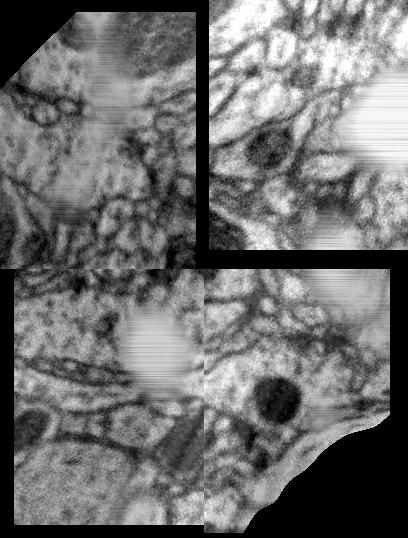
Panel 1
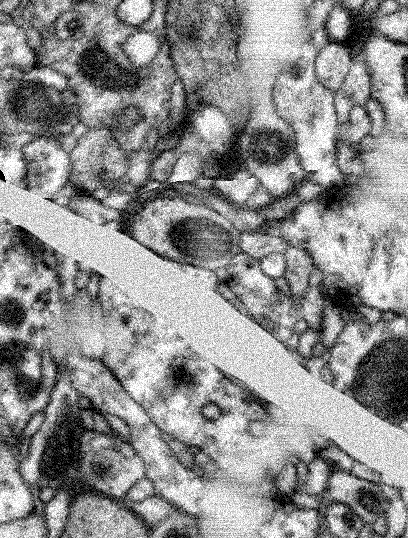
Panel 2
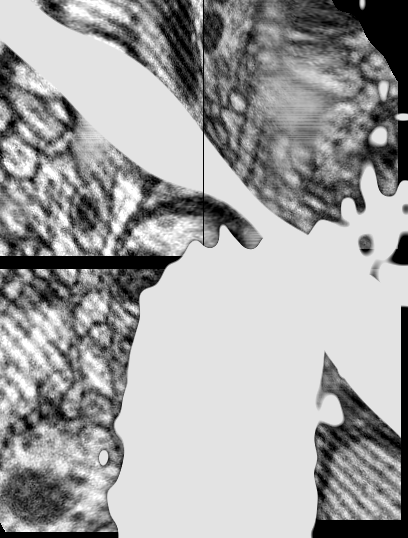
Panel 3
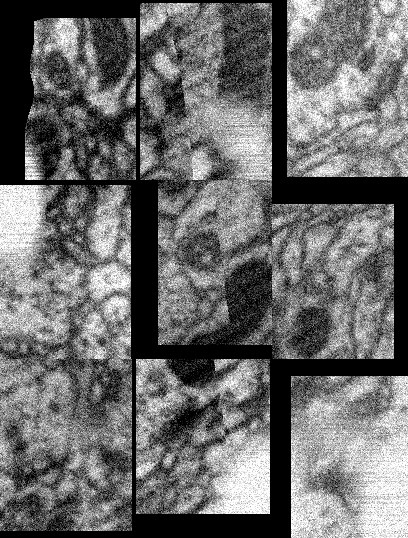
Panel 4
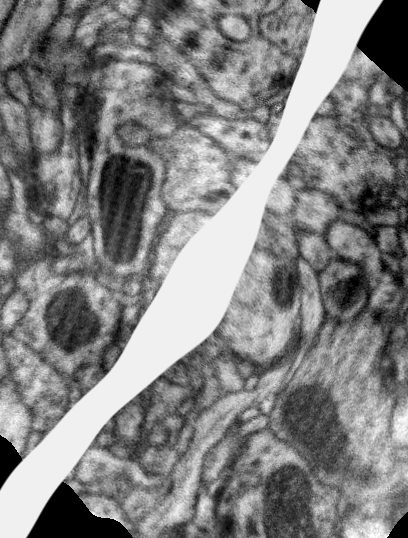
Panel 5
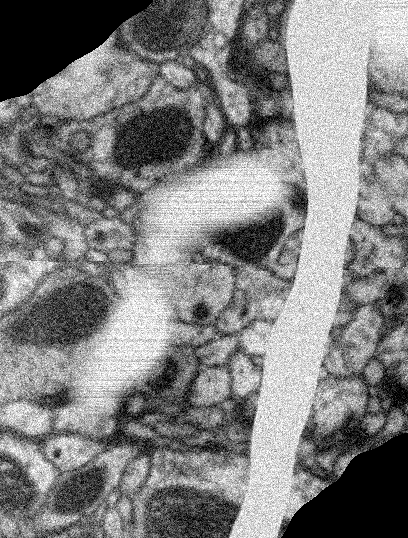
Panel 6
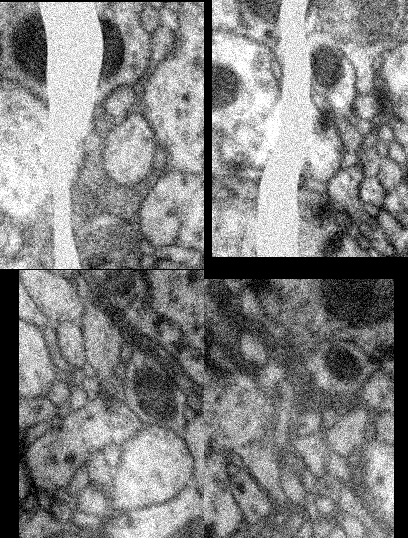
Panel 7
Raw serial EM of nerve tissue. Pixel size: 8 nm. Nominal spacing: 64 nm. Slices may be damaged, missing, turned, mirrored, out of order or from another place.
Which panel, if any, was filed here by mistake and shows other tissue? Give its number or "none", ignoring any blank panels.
7

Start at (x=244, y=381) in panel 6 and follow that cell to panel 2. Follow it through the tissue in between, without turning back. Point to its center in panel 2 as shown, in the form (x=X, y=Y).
(x=257, y=245)

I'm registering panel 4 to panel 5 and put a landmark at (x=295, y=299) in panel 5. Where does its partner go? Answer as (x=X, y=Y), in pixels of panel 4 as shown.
(x=198, y=233)

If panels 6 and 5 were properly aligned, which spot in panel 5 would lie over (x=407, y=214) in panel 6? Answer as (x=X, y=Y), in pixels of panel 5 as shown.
(x=71, y=84)

